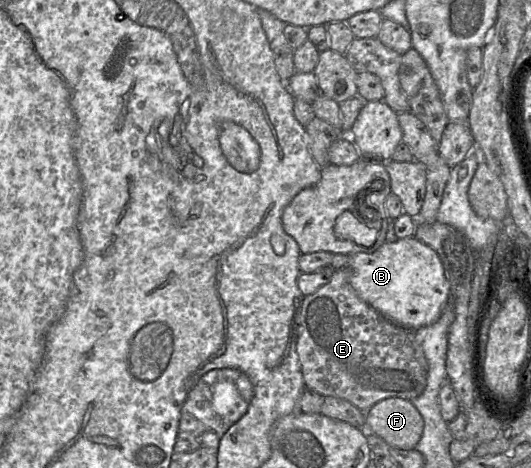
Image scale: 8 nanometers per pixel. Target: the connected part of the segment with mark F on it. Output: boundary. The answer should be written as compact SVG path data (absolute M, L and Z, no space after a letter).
M388 397L373 405L365 413L368 433L382 438L390 447L415 449L419 442L424 420L408 399Z

